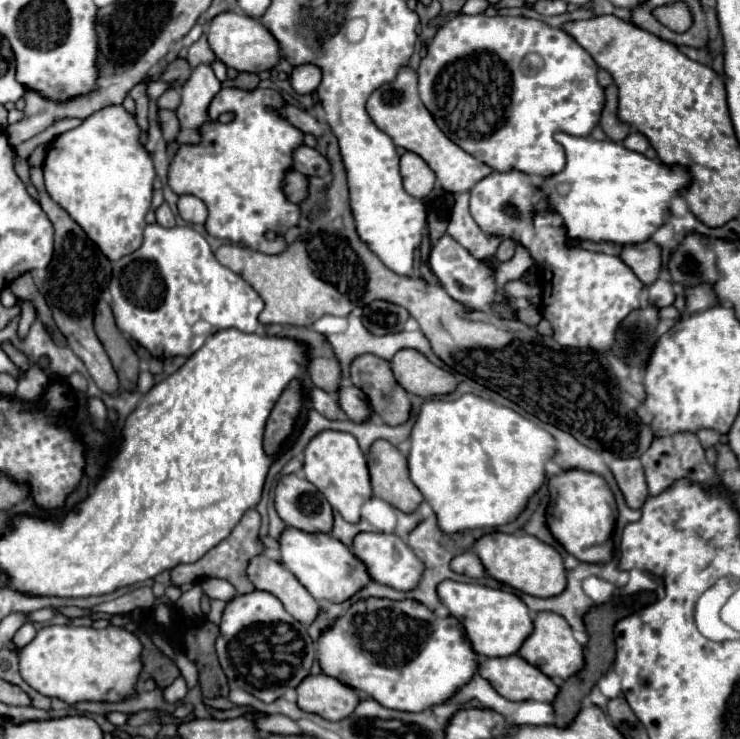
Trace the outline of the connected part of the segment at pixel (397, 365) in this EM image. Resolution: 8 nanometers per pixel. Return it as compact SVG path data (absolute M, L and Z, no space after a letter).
M415 349L399 351L391 359L391 369L401 387L407 393L419 397L449 395L457 389L457 379L449 371L433 365L423 353Z

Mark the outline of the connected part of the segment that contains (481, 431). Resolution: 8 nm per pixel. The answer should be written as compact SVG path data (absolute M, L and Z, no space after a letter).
M463 395L455 401L445 401L445 399L431 399L431 401L425 401L421 411L419 411L419 417L417 417L417 423L411 431L411 453L409 453L409 473L411 473L411 479L413 483L417 485L417 489L423 493L425 501L433 507L435 515L437 515L437 521L439 521L439 527L441 531L445 533L457 533L457 531L465 531L465 529L485 529L485 527L499 527L499 525L505 525L505 523L511 523L515 521L527 507L529 499L541 489L541 485L545 483L545 463L549 459L553 459L553 455L557 453L557 441L551 433L547 433L545 429L541 429L539 425L535 425L533 421L525 419L523 415L515 413L513 409L509 407L503 407L503 405L497 405L489 399L483 399L483 397L477 397L477 395Z

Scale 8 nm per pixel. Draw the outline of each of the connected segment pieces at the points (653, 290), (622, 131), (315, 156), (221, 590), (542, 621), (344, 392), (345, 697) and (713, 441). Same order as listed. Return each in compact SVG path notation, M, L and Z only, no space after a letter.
M657 279L653 285L647 287L647 291L649 291L649 303L657 305L659 309L673 305L673 301L675 301L675 291L673 291L673 285L669 281Z
M609 85L605 89L605 109L601 113L601 127L603 127L603 131L607 133L609 139L623 141L631 133L631 127L617 117L617 105L619 105L617 87Z
M301 145L299 149L295 149L293 159L295 159L295 169L307 177L327 177L331 173L329 161L307 145Z
M205 579L205 581L201 583L201 587L203 587L203 593L205 593L207 597L211 597L211 599L221 599L221 601L225 601L225 603L229 603L229 601L237 595L235 587L233 587L229 581L223 581L223 579Z
M541 613L535 617L535 629L533 633L525 639L525 643L519 649L519 655L535 665L537 669L541 669L545 675L549 675L555 681L565 681L571 675L579 673L585 667L585 659L583 659L583 645L577 643L577 639L573 637L573 629L569 627L569 623L557 615L557 613Z
M341 387L339 389L339 407L355 423L363 423L373 415L367 395L357 387Z
M325 673L305 677L297 687L297 695L297 705L303 711L317 713L327 721L341 721L349 717L363 699L363 695L359 695L353 687L343 685Z
M699 429L697 431L697 437L701 439L701 445L703 449L709 449L709 447L715 447L719 441L721 441L721 435L713 429Z

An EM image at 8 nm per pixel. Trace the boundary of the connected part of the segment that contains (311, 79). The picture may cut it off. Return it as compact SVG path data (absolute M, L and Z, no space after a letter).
M313 63L299 65L291 73L291 85L301 95L313 93L319 87L319 83L321 83L321 69L317 65L313 65Z

